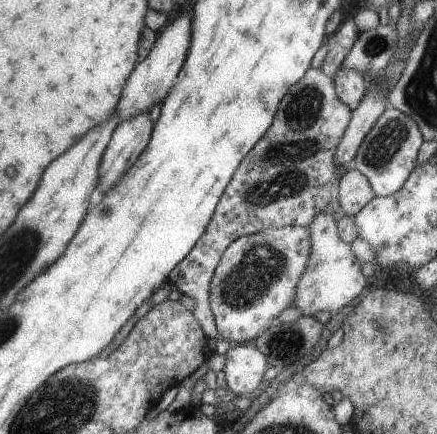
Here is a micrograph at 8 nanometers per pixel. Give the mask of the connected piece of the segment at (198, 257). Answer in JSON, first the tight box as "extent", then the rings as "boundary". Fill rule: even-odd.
{"extent":[167,67,351,339],"boundary":[[[311,67],[300,81],[288,89],[288,93],[279,103],[272,125],[236,168],[230,183],[220,196],[204,235],[196,242],[190,253],[168,274],[167,281],[171,289],[196,299],[197,307],[193,314],[209,339],[218,338],[215,317],[209,302],[211,279],[220,258],[233,241],[266,228],[284,226],[309,228],[318,214],[330,214],[336,220],[347,215],[339,205],[339,181],[345,171],[335,156],[341,137],[350,123],[351,109],[337,96],[333,78],[322,70]]]}

